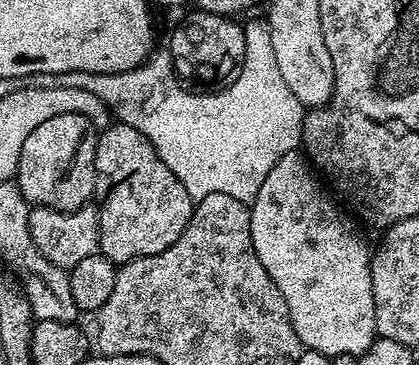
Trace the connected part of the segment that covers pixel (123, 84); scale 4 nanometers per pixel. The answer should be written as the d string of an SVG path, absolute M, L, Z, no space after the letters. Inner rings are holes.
M245 21L243 27L244 39L246 40L246 56L242 60L242 68L238 72L238 76L229 86L222 86L213 89L211 92L193 92L191 89L181 85L176 77L176 71L172 68L172 56L168 53L167 49L164 48L157 49L153 52L138 68L130 68L126 72L110 72L109 74L95 74L94 72L38 74L35 75L34 85L38 88L79 88L85 92L91 92L93 96L98 96L98 100L102 100L102 104L108 106L111 117L115 119L116 122L126 124L130 128L138 128L138 132L142 132L142 136L146 136L146 140L150 140L150 144L158 152L162 164L166 164L166 168L170 168L170 172L174 172L174 176L178 176L182 188L186 188L186 192L192 199L199 200L210 196L214 192L222 192L222 196L234 196L234 200L245 204L251 204L258 196L258 188L262 188L262 180L266 180L270 168L274 168L274 164L282 156L293 153L293 151L301 145L302 139L300 137L300 130L304 127L306 107L298 100L298 96L294 96L294 92L290 92L290 87L287 86L286 80L282 80L282 72L278 72L278 60L274 60L274 43L270 40L270 31L268 31L267 21Z

